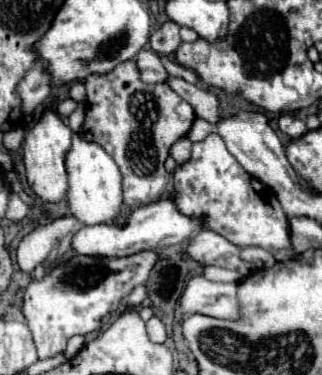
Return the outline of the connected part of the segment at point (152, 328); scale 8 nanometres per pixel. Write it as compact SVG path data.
M151 317L147 321L147 333L149 333L149 339L153 343L165 343L167 341L167 333L165 333L165 325L157 319L157 317Z

